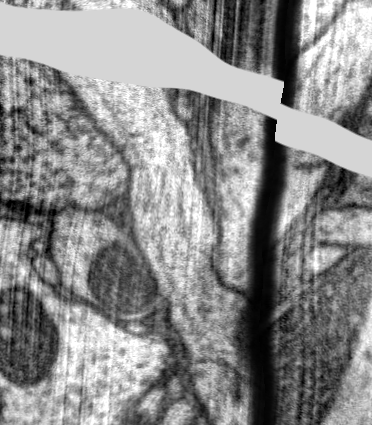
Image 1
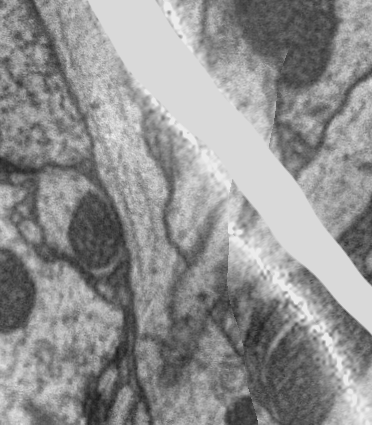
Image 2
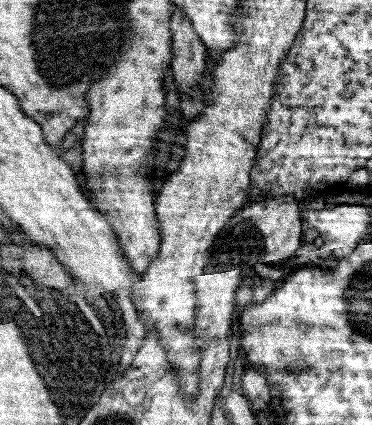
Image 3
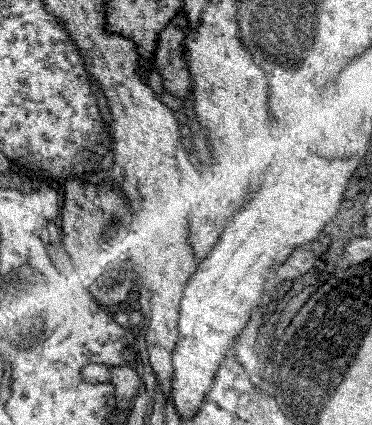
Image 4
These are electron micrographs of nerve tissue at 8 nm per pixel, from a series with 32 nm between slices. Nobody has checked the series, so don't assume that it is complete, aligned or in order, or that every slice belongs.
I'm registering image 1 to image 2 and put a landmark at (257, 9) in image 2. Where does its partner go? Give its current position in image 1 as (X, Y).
(265, 18)

